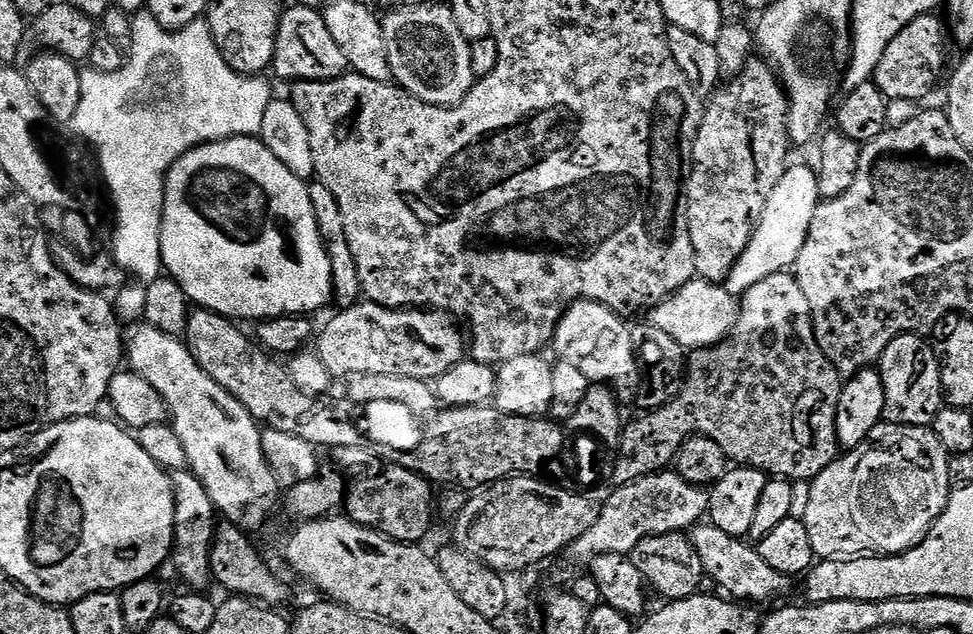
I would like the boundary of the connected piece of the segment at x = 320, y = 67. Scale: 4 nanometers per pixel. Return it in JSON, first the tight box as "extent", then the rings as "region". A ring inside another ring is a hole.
{"extent":[271,7,348,82],"region":[[[285,7],[280,13],[280,25],[276,31],[276,45],[271,71],[277,72],[287,82],[297,80],[333,80],[345,75],[348,63],[338,50],[330,30],[326,30],[324,17],[312,8]]]}

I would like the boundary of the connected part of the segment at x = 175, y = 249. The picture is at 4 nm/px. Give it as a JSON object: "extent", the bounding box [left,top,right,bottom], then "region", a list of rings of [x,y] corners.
{"extent":[160,136,332,321],"region":[[[235,136],[229,140],[215,140],[213,144],[200,144],[190,149],[164,178],[164,210],[160,218],[160,262],[163,271],[181,288],[187,299],[197,309],[205,312],[216,312],[219,316],[226,316],[233,321],[273,320],[279,316],[302,316],[313,314],[323,306],[332,295],[332,263],[328,258],[328,250],[320,231],[318,222],[314,218],[314,206],[310,202],[308,184],[301,177],[294,175],[274,154],[270,154],[267,146],[256,136]]]}

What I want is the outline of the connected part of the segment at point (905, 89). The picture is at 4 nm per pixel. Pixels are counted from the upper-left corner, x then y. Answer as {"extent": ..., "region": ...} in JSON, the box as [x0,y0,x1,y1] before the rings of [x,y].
{"extent":[874,14,946,102],"region":[[[929,14],[914,18],[914,22],[910,22],[910,26],[906,26],[906,30],[902,30],[902,34],[898,34],[898,38],[894,38],[894,42],[890,42],[890,46],[886,46],[886,54],[882,54],[882,62],[878,62],[876,67],[876,75],[874,83],[878,91],[889,102],[895,100],[924,100],[932,92],[932,87],[941,80],[945,75],[944,72],[944,36],[946,40],[946,30],[942,25],[939,15]]]}

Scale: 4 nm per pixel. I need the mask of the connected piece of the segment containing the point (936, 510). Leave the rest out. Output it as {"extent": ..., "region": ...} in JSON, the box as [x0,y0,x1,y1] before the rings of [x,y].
{"extent":[802,422,954,561],"region":[[[887,422],[877,424],[876,429],[854,451],[845,451],[843,455],[833,460],[830,466],[826,466],[826,470],[822,470],[822,474],[818,474],[816,479],[807,485],[808,501],[802,519],[806,526],[806,534],[810,534],[813,557],[825,561],[855,560],[858,556],[903,556],[910,549],[918,547],[926,538],[928,531],[934,526],[934,522],[946,510],[948,497],[954,491],[948,473],[949,459],[948,453],[938,442],[938,438],[933,434],[931,427],[915,428],[914,426],[902,426]]]}

